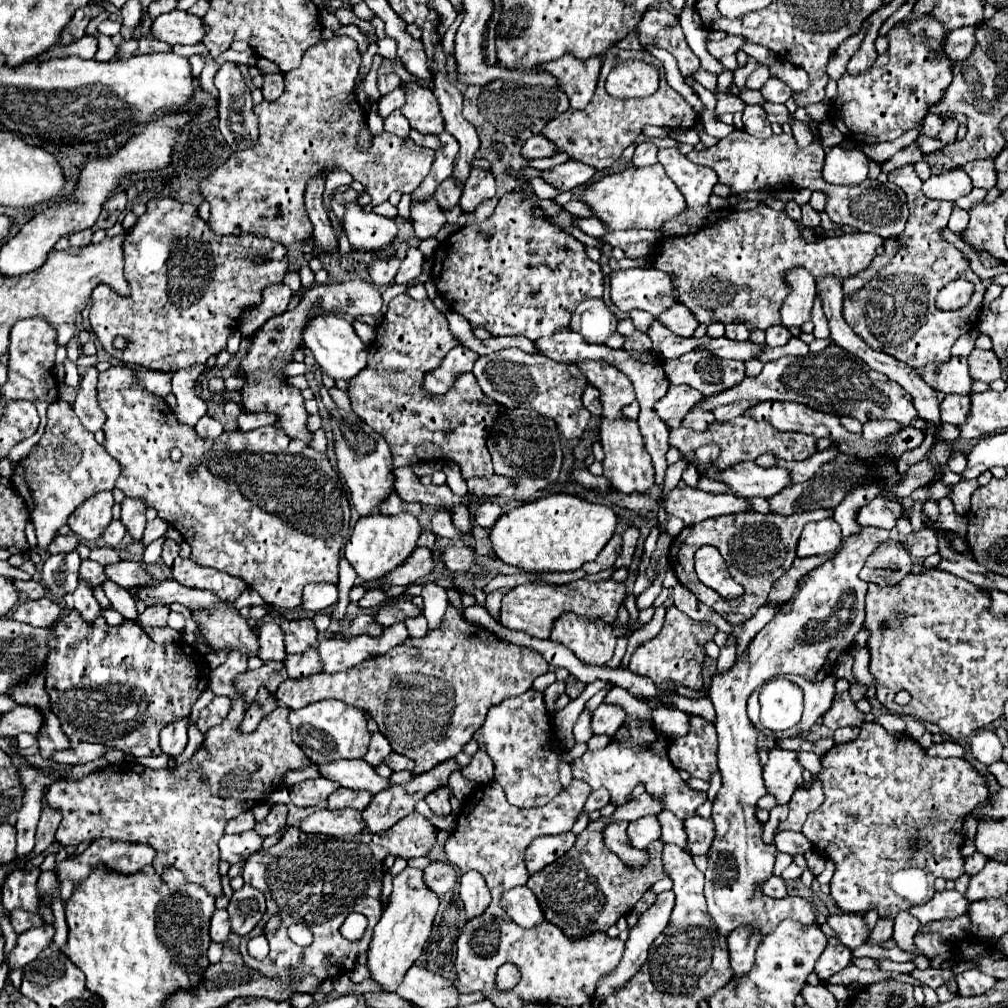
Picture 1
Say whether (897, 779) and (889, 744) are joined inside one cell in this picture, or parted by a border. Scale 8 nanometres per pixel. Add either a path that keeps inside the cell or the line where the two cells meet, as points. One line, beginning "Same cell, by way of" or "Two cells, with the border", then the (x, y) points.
Same cell, by way of (901, 771)

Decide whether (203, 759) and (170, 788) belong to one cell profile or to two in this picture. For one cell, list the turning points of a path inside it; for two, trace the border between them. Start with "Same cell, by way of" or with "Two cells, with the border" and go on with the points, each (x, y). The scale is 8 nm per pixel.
Same cell, by way of (184, 768)

